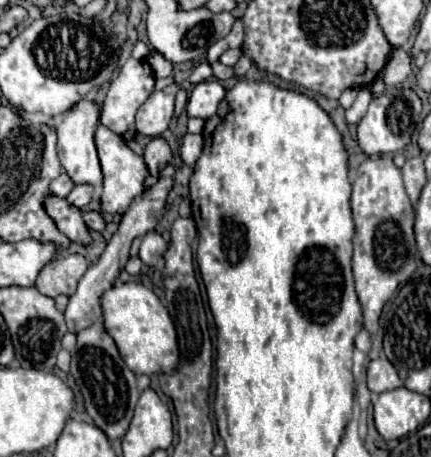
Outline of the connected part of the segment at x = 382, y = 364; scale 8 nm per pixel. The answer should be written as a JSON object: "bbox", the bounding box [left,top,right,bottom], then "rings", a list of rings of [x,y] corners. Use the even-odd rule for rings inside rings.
{"bbox":[367,354,403,394],"rings":[[[383,354],[369,362],[369,366],[367,366],[367,384],[369,384],[369,390],[375,392],[375,394],[381,394],[381,392],[403,386],[397,370],[393,368],[393,364]]]}

